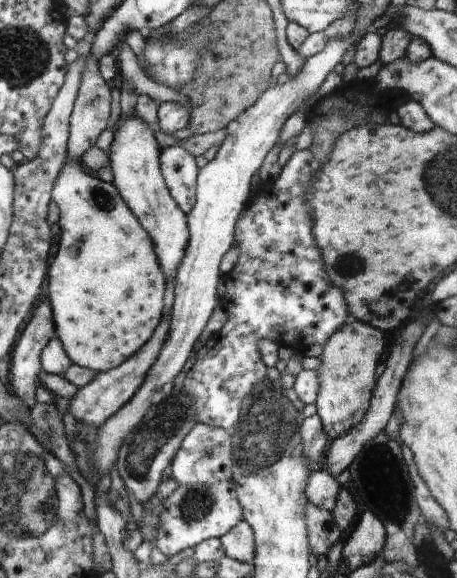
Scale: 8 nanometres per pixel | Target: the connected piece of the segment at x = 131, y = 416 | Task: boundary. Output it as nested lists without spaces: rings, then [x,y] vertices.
[[[353,32],[346,37],[327,39],[326,46],[318,54],[308,57],[302,70],[295,77],[290,77],[285,84],[266,89],[250,108],[226,126],[226,136],[216,156],[199,168],[195,203],[186,215],[189,243],[184,258],[175,272],[175,295],[169,333],[140,390],[104,426],[98,428],[99,437],[93,453],[96,481],[104,474],[110,475],[110,468],[118,460],[119,448],[122,448],[124,440],[140,426],[150,405],[157,402],[160,388],[166,382],[174,381],[177,374],[182,371],[194,343],[214,312],[217,303],[216,286],[218,279],[223,276],[220,272],[221,260],[234,246],[235,226],[250,198],[254,174],[260,170],[266,155],[279,141],[279,133],[286,120],[308,97],[316,96],[326,76],[334,71],[337,64],[343,62],[344,54],[354,50],[354,44],[351,41],[346,42],[352,34]]]

